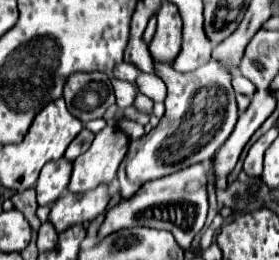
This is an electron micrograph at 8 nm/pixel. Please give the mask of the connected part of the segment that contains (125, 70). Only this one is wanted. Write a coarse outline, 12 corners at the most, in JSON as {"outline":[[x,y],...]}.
{"outline":[[121,62],[113,68],[113,78],[135,82],[139,70]]}

